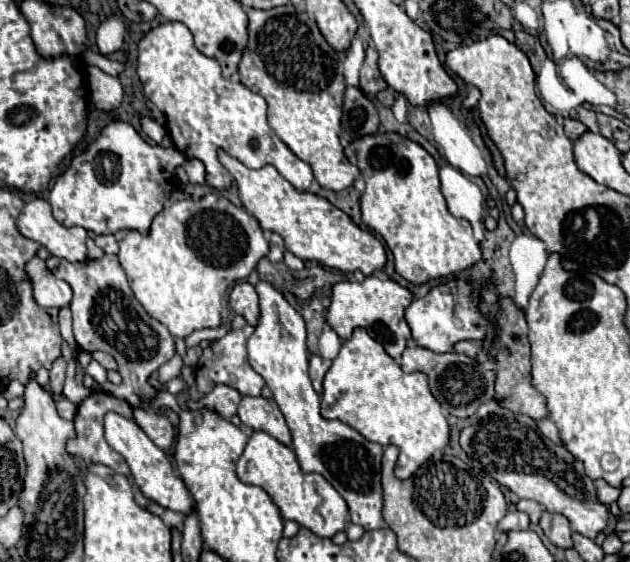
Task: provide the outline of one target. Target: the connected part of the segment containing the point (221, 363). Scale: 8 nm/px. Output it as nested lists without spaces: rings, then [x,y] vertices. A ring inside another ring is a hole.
[[[239,315],[233,317],[231,321],[231,329],[227,331],[225,337],[213,341],[207,349],[203,349],[201,357],[199,357],[199,363],[195,367],[195,379],[197,379],[197,389],[201,393],[209,393],[215,385],[223,383],[223,385],[231,385],[233,389],[237,389],[241,395],[261,395],[261,389],[265,385],[265,379],[253,371],[253,367],[249,365],[247,361],[247,349],[245,349],[245,343],[249,339],[249,335],[253,333],[253,327],[247,325],[247,321]]]

